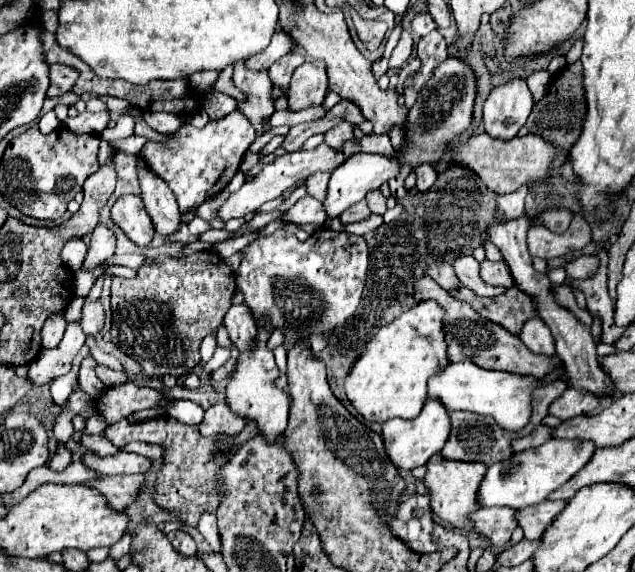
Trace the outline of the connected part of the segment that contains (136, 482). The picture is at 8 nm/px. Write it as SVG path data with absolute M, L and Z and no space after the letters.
M133 474L133 476L103 476L95 482L87 482L89 486L97 488L103 496L107 496L107 502L111 508L125 512L137 498L141 488L145 486L145 476Z

